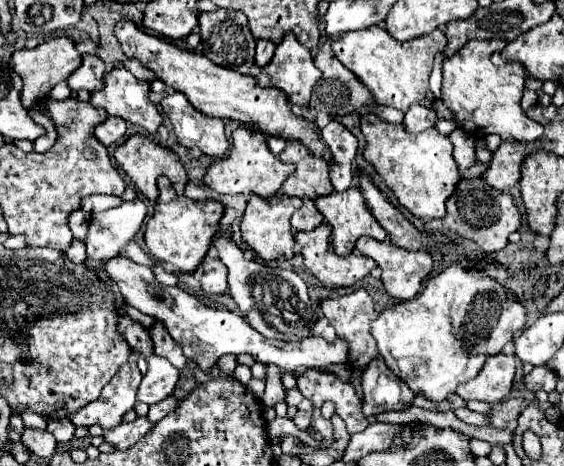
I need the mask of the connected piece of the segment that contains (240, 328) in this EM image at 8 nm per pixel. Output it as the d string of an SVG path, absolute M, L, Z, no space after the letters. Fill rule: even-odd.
M115 257L107 261L107 275L119 285L125 301L139 309L145 315L151 315L155 319L159 319L165 329L169 331L169 335L181 345L185 357L195 357L199 363L201 371L209 371L209 367L223 355L227 353L249 353L255 357L255 361L259 363L275 363L277 367L285 369L285 371L295 371L297 367L329 367L329 365L345 365L349 363L349 355L347 355L347 341L345 339L335 339L333 343L327 343L323 337L309 337L303 339L299 343L293 341L275 341L275 339L267 339L263 335L259 335L255 329L249 327L249 323L225 309L215 309L215 307L207 307L203 305L199 299L195 299L193 295L185 293L179 287L165 287L161 285L153 271L145 265L137 265L127 257Z

